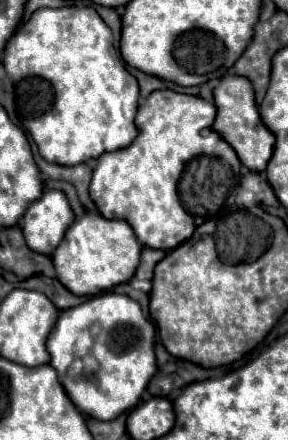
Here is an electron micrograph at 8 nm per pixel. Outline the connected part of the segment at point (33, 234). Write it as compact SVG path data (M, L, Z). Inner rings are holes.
M45 190L43 196L27 208L21 230L31 250L49 256L73 220L75 216L65 194L61 190Z

